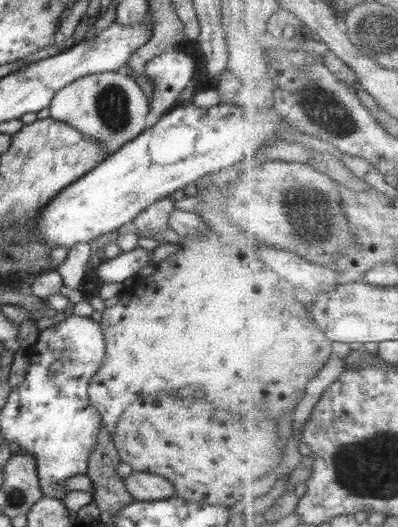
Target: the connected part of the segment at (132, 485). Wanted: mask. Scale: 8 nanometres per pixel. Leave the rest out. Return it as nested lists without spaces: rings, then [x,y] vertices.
[[[133,471],[123,479],[123,484],[128,493],[141,502],[177,496],[172,483],[153,473]]]

